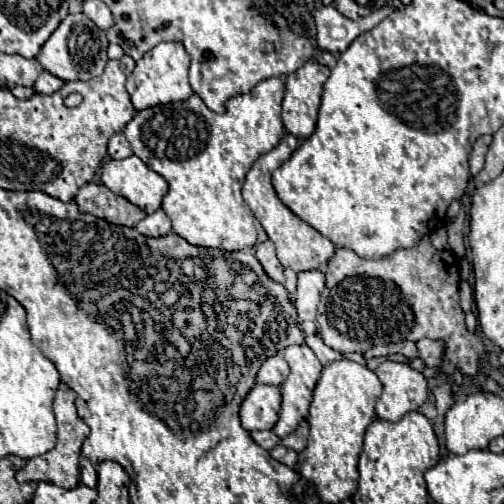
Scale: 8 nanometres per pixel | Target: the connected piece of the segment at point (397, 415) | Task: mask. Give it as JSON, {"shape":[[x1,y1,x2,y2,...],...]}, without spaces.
{"shape":[[384,361,376,367,384,391,376,403,376,415,386,421,400,421,408,411,418,409,426,397,428,387,420,371,406,363]]}

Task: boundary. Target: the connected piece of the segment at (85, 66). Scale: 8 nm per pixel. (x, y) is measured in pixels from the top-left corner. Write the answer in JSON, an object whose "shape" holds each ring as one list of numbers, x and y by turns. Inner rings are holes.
{"shape":[[70,13,62,21,62,25,58,25,58,29,50,35,50,39,42,45,42,51,36,59,46,71,64,81,76,81,76,79,88,81,104,71,104,65,108,61,106,47,108,47,106,31,98,29,84,13]]}

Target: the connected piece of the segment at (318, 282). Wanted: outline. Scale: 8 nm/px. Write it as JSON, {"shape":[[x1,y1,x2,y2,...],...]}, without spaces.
{"shape":[[300,271,298,289,296,289,296,309,300,321,314,321,320,295,324,291,324,273,322,271]]}

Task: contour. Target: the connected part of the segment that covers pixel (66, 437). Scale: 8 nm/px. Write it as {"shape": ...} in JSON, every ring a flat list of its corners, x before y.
{"shape":[[60,383,58,391,56,391,56,399,54,399,54,413,56,413,56,421,58,421,58,443,52,451,44,453,44,455,38,455,34,459,30,459,26,463,26,467,16,475,16,479,20,483,28,483,28,481,48,481,48,483,54,483,54,485,60,485,64,489,74,489,78,483,80,483,80,471,78,471,78,457,80,457,80,447,84,443,84,439,88,437,90,429,88,425,78,417,76,413,76,393]]}

